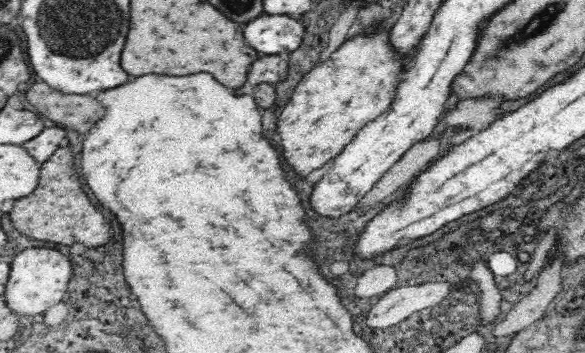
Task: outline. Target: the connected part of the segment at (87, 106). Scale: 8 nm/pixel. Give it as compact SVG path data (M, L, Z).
M46 83L32 85L26 97L44 117L63 128L72 128L83 135L104 117L104 107L96 97L52 91L52 87L48 87Z

